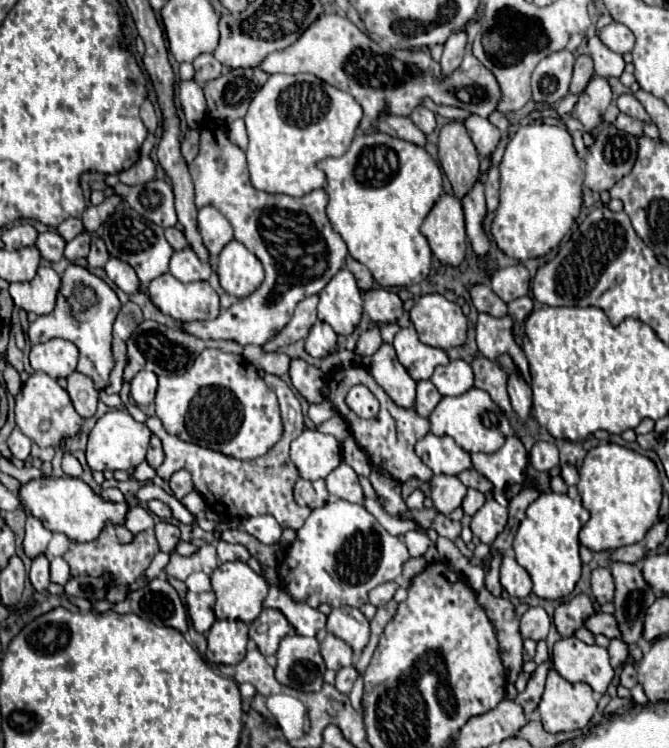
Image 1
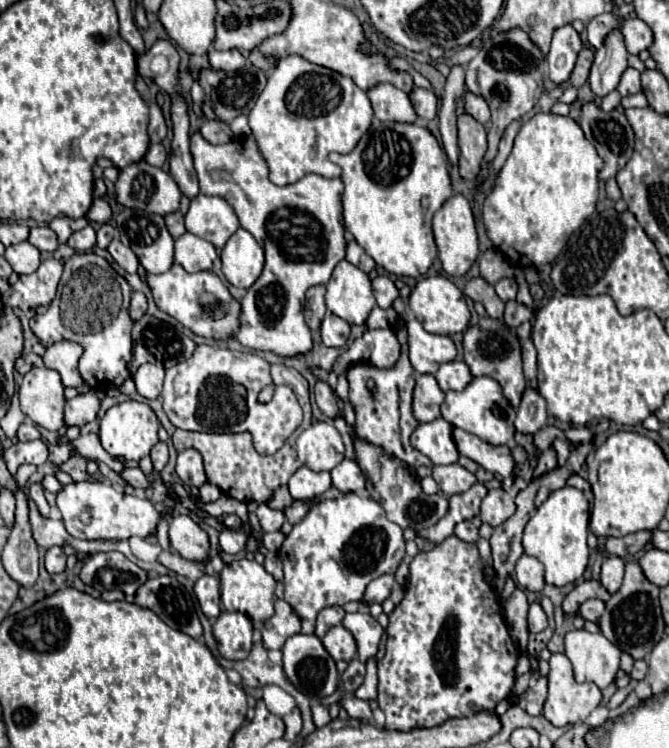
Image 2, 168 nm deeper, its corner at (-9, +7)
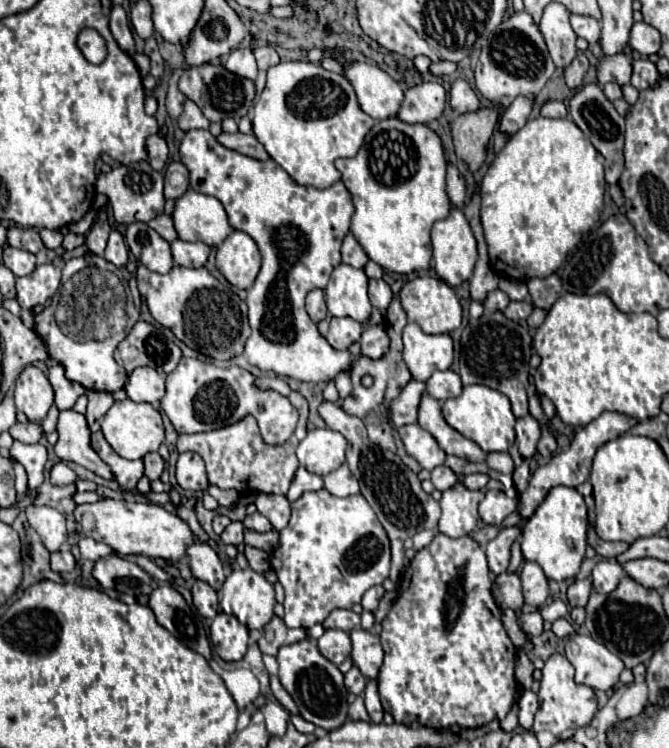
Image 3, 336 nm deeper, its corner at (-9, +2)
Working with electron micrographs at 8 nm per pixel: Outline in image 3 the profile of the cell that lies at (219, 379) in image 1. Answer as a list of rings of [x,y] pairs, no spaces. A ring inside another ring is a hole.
[[[182,358],[178,362],[176,370],[166,376],[166,394],[160,400],[160,404],[178,434],[218,430],[218,428],[224,428],[224,426],[230,426],[230,424],[242,420],[246,414],[252,414],[258,420],[258,426],[260,426],[260,432],[262,432],[262,438],[266,444],[284,444],[290,438],[290,434],[294,432],[296,422],[298,422],[298,410],[290,404],[290,400],[272,390],[258,390],[254,386],[254,376],[250,372],[246,372],[238,366],[218,368],[218,366],[212,366],[212,364],[194,360],[194,358]]]

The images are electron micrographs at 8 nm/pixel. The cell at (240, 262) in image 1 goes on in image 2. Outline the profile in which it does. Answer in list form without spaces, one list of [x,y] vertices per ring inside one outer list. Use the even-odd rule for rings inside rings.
[[[242,227],[228,239],[220,259],[224,277],[242,289],[248,289],[264,269],[264,249]]]

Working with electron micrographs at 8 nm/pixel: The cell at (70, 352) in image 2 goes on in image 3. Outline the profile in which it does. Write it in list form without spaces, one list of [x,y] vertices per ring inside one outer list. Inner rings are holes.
[[[54,364],[48,372],[48,380],[54,388],[54,404],[58,410],[70,410],[74,406],[74,402],[78,400],[78,396],[82,396],[86,392],[86,388],[82,388],[80,384],[70,382],[64,376],[64,368],[60,364]]]

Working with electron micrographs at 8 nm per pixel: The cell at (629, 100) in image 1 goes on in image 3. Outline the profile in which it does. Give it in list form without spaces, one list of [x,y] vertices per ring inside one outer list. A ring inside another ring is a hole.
[[[626,54],[602,56],[598,60],[598,82],[600,84],[618,82],[622,86],[630,82],[630,76],[632,76],[632,64]]]

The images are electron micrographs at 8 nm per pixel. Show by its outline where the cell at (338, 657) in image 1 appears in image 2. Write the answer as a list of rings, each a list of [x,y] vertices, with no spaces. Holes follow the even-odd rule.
[[[342,625],[332,627],[322,637],[322,643],[324,643],[326,651],[330,651],[330,655],[332,655],[334,661],[340,661],[340,659],[342,661],[350,661],[358,653],[358,647],[356,647],[356,641],[354,641],[352,633],[348,629],[344,629]]]

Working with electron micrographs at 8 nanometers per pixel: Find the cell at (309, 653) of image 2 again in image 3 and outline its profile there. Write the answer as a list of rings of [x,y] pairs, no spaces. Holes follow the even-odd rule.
[[[302,640],[296,644],[282,646],[276,658],[278,658],[278,666],[280,666],[280,672],[278,672],[280,684],[292,696],[292,700],[298,706],[300,716],[306,722],[312,722],[314,726],[320,726],[330,732],[334,728],[340,728],[348,720],[350,692],[344,686],[342,672],[338,670],[336,664],[332,664],[330,660],[326,660],[320,654],[320,650],[314,642]]]

